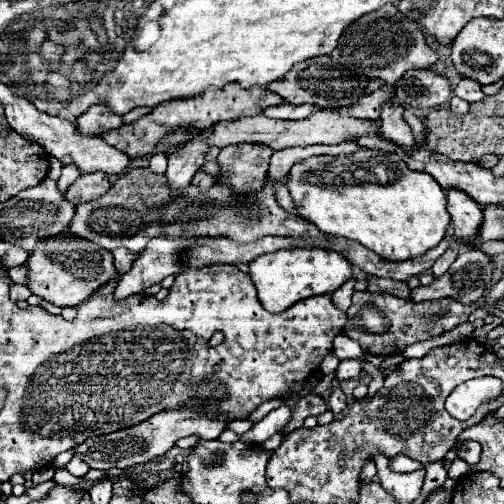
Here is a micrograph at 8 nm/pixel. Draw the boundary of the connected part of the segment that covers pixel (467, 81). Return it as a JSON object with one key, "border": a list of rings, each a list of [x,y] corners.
{"border":[[[461,78],[461,82],[455,88],[455,96],[463,98],[463,100],[467,100],[471,104],[471,102],[479,102],[485,94],[481,92],[479,82],[475,82],[471,78]]]}

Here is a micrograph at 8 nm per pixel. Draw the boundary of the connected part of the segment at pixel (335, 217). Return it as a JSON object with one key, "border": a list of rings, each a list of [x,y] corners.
{"border":[[[359,150],[355,154],[307,158],[291,168],[287,188],[301,218],[313,222],[323,234],[345,236],[361,242],[387,262],[405,262],[415,256],[423,256],[443,240],[451,224],[445,210],[445,190],[429,174],[411,170],[403,160],[395,162],[393,152]]]}

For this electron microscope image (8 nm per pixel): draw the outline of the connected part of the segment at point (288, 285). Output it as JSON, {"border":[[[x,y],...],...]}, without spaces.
{"border":[[[289,248],[261,254],[249,264],[249,276],[257,288],[259,302],[269,312],[283,312],[291,304],[319,294],[333,294],[351,278],[351,262],[339,252],[327,248]]]}

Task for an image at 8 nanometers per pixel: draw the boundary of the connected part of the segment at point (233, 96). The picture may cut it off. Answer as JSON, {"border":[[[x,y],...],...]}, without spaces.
{"border":[[[233,82],[233,84],[227,84],[223,90],[207,88],[205,94],[197,96],[197,98],[183,98],[183,100],[171,100],[171,102],[159,104],[147,116],[139,118],[137,122],[123,124],[121,128],[103,134],[103,140],[107,140],[107,144],[115,146],[117,150],[125,152],[129,158],[147,156],[167,132],[173,132],[179,126],[193,124],[195,128],[209,128],[221,120],[233,120],[233,118],[241,118],[241,116],[257,116],[263,108],[277,106],[277,104],[283,104],[283,98],[279,98],[279,94],[271,92],[269,88],[253,86],[253,88],[245,90],[237,82]]]}

